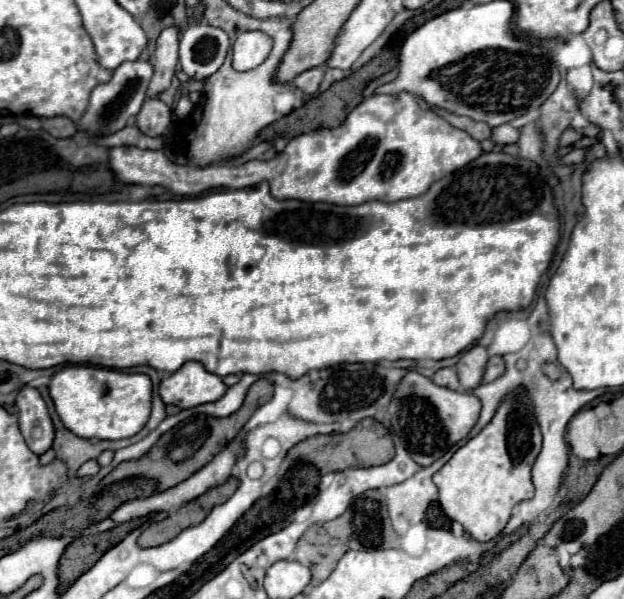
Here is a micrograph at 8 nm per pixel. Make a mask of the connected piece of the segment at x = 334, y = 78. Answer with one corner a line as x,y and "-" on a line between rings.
327,70
327,74
325,74
325,80
323,80
323,84
321,84
321,88
317,90
317,94
321,94
321,92
325,92
333,82
339,82
339,80
343,80
347,76
347,72
345,70

